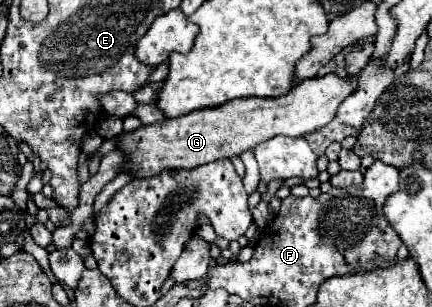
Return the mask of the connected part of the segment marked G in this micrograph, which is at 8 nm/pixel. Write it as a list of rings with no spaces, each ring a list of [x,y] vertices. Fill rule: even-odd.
[[[327,74],[299,82],[285,96],[235,98],[217,108],[203,108],[179,118],[141,126],[133,132],[121,132],[117,148],[131,152],[131,160],[123,164],[123,172],[131,178],[151,178],[167,168],[195,168],[213,160],[239,156],[277,134],[305,136],[333,120],[339,104],[357,88],[357,78],[359,76],[339,78],[337,74]]]

